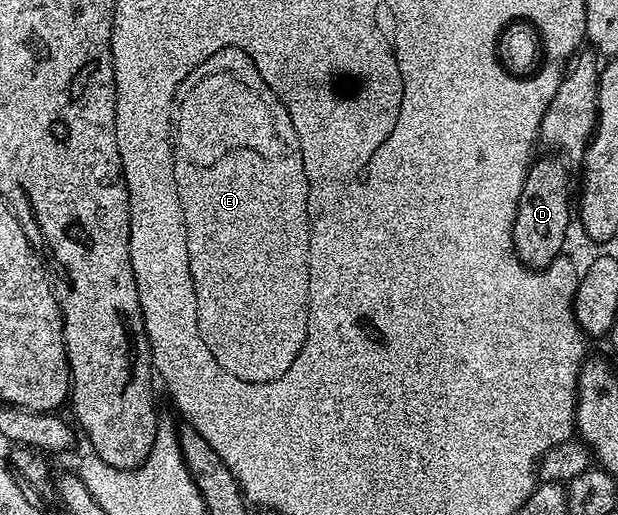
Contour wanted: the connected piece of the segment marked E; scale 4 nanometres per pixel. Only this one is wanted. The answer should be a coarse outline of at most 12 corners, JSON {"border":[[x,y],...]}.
{"border":[[241,49],[177,88],[203,343],[274,381],[304,336],[306,174]]}

